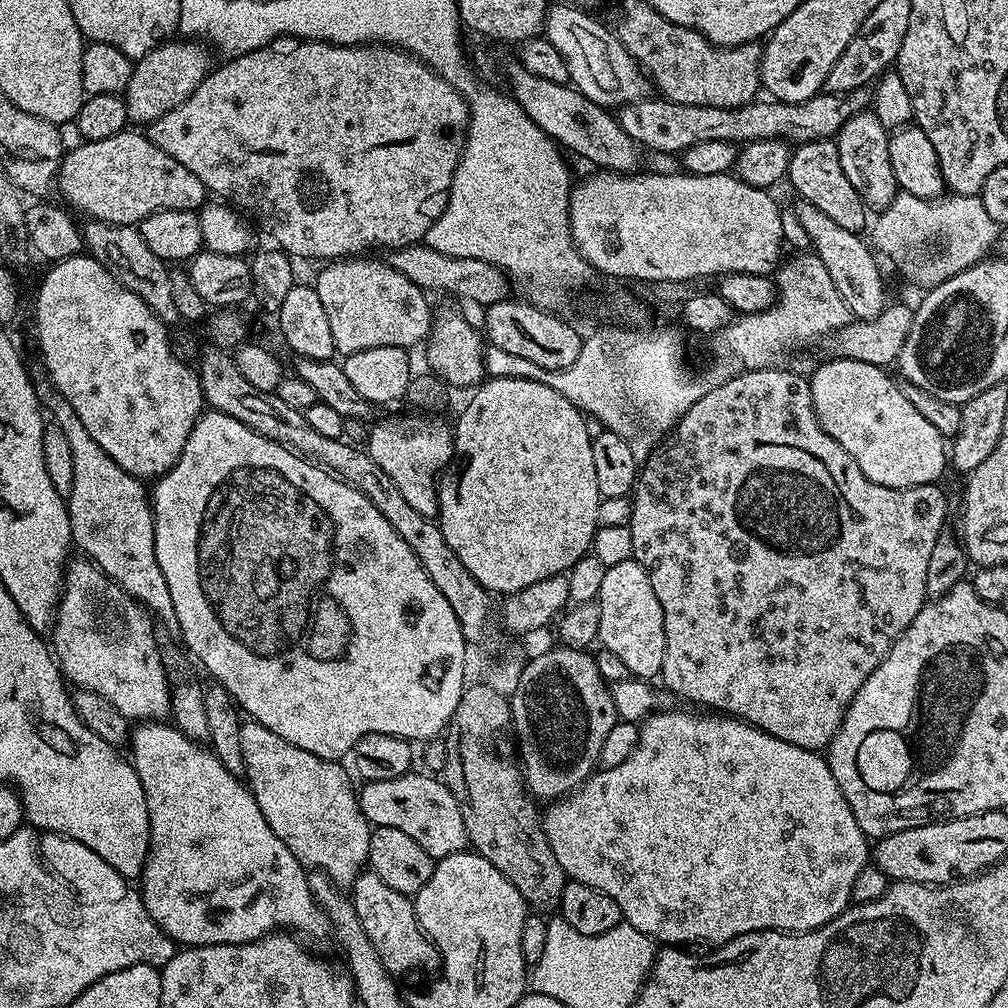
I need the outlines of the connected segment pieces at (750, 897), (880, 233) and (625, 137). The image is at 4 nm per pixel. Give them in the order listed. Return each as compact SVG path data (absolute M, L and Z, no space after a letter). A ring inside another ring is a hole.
M696 710L672 711L653 711L639 725L636 749L621 764L593 771L575 792L543 809L544 833L567 879L586 882L586 886L610 894L610 898L618 902L623 923L634 926L634 930L642 930L642 934L664 946L688 946L691 940L709 940L712 946L719 946L751 932L809 932L842 914L849 907L854 878L858 878L858 873L870 862L870 840L858 826L850 802L846 802L842 790L838 790L838 782L834 782L827 759L820 752L790 746L790 742L782 742L727 714L699 716Z
M897 191L894 202L886 206L871 221L871 243L877 253L889 256L900 264L900 272L920 290L937 288L942 282L954 278L962 270L985 259L993 251L1002 231L1001 225L990 218L982 198L945 194L935 200L918 198L909 192ZM952 232L952 236L944 236ZM936 251L940 251L940 256Z
M514 64L510 70L510 86L511 95L522 106L523 112L561 149L589 160L596 164L592 166L600 170L635 172L641 167L641 149L630 138L630 134L622 130L619 119L609 109L590 102L590 98L583 96L577 88L546 82L546 78L532 75L519 64Z

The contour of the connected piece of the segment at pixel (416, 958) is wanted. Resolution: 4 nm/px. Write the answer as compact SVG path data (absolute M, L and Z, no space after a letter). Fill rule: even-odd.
M371 870L360 873L360 877L350 885L350 904L358 914L358 922L362 922L366 930L366 938L370 938L374 950L378 950L382 966L386 966L393 978L401 978L407 972L436 974L441 971L440 952L416 921L415 903L398 890L390 890L378 874Z

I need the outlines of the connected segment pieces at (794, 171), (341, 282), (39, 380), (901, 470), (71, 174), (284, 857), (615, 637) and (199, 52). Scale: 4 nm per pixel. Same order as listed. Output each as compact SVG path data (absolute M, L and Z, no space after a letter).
M835 139L811 140L805 144L797 144L792 148L792 157L788 163L787 183L792 183L792 188L797 193L799 199L810 202L810 206L818 206L822 214L829 216L833 222L838 222L838 226L843 226L845 230L863 233L870 220L870 213L864 207L862 198L858 198L858 190L854 190L853 184L846 178L846 173L842 171L842 162L838 162L838 146Z
M341 258L328 262L314 279L314 287L326 309L326 319L330 322L330 334L334 334L334 346L341 357L354 354L356 351L369 350L376 346L402 347L414 349L416 343L427 341L432 331L433 309L428 309L425 289L418 287L410 278L394 270L383 259L364 260L368 258Z
M33 367L30 375L43 411L70 442L74 486L70 486L66 503L73 545L77 549L80 547L84 551L81 553L97 564L119 588L126 590L126 594L144 605L161 629L164 627L166 631L175 633L178 618L174 614L174 602L166 578L162 578L162 566L158 566L158 554L154 550L154 518L149 489L137 477L122 470L122 466L118 466L118 462L114 462L114 458L110 458L110 454L90 438L86 426L82 426L82 418L74 414L74 406L62 398L43 367Z
M825 359L825 364L817 366L810 372L810 394L812 408L816 411L818 422L854 462L858 462L858 470L870 478L870 482L878 482L878 486L891 488L913 488L923 484L935 484L941 478L944 467L950 464L950 456L946 451L946 438L914 410L910 398L906 398L903 387L895 384L884 368L874 366L870 362L854 362L853 360Z
M125 130L114 134L114 138L85 140L77 148L67 149L54 184L58 190L60 187L63 203L69 209L85 212L85 217L106 224L136 226L160 210L196 212L206 203L206 189L198 177L190 174L182 162L174 162L166 150L158 150L140 130Z
M140 722L130 732L130 759L135 768L138 778L142 782L142 790L146 794L146 806L150 814L150 846L148 847L148 860L144 864L144 870L139 877L139 887L142 889L144 909L154 918L159 926L170 939L180 946L199 946L201 944L245 944L251 940L261 940L277 930L291 930L297 937L308 940L329 939L332 932L332 921L328 919L328 913L322 907L316 908L316 900L312 897L313 885L308 882L308 872L304 865L286 850L286 842L270 830L270 822L262 818L262 810L258 810L258 802L252 797L247 783L241 782L203 743L191 740L178 731L175 726L168 722Z
M633 559L606 568L598 603L600 605L598 640L602 647L610 650L610 654L615 654L626 665L629 677L646 681L659 677L662 658L666 654L666 630L664 611L662 606L658 606L654 586L650 586L648 569Z
M192 38L176 39L161 42L157 48L150 50L150 54L133 63L130 82L122 93L126 114L133 125L150 126L162 118L162 114L170 114L170 110L182 106L182 102L186 102L186 98L190 98L190 94L194 94L194 90L198 90L198 86L208 76L209 49Z

